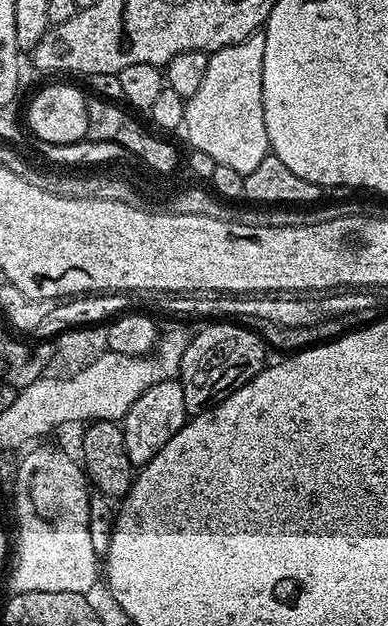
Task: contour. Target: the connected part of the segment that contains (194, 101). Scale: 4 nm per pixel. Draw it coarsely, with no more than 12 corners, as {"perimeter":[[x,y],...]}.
{"perimeter":[[258,33],[212,52],[192,150],[246,175],[270,154]]}

